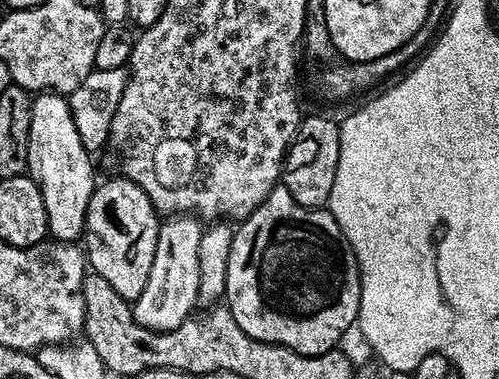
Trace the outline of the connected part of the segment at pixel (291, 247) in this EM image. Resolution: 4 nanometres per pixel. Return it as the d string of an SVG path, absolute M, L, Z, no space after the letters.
M278 185L246 219L240 220L231 241L231 257L227 257L227 285L225 286L224 302L228 306L231 317L235 317L235 325L239 325L239 329L243 329L243 333L247 333L247 337L257 339L260 343L274 343L280 347L286 347L300 355L322 355L334 350L340 344L337 342L344 337L345 330L356 324L360 300L361 271L357 268L357 258L343 233L341 224L335 221L335 217L328 210L299 205L299 201L295 201L295 197L291 197L291 193L287 193L285 186Z

